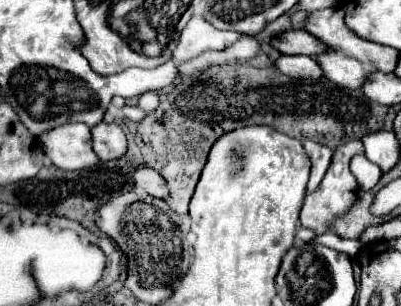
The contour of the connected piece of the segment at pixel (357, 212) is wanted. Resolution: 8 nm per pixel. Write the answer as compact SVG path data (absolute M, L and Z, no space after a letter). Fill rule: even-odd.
M359 193L359 199L355 201L355 207L351 207L351 211L347 211L343 217L339 217L333 223L333 231L341 237L347 239L359 239L359 235L373 225L373 215L369 211L371 203L373 203L375 193Z

